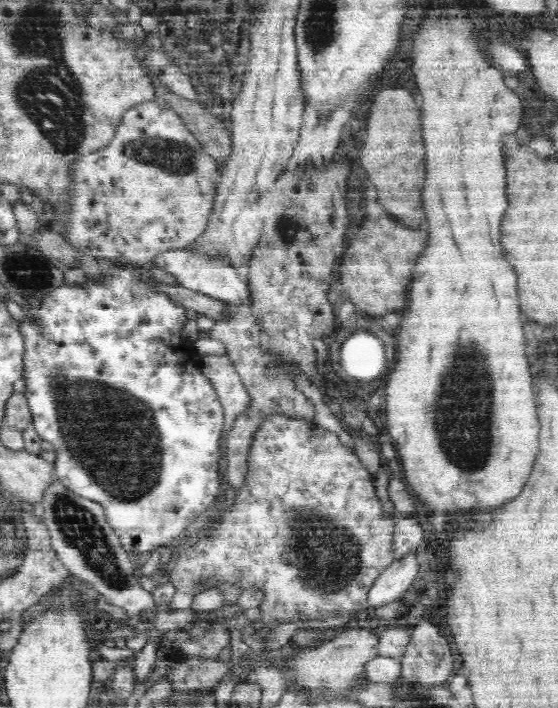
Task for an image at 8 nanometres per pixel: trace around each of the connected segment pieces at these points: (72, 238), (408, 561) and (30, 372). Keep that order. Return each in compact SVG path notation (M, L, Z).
M154 102L138 104L126 110L121 124L117 126L116 136L108 145L78 157L77 161L70 166L69 170L73 171L74 174L74 184L72 184L72 190L70 190L72 191L72 202L70 202L72 203L72 212L70 212L72 216L70 216L70 224L66 226L68 234L61 232L53 224L53 221L50 222L48 228L58 232L60 236L64 236L70 246L73 246L82 254L86 254L86 256L92 256L92 258L100 261L116 259L120 263L134 263L134 265L137 263L137 266L148 266L154 256L158 256L158 254L166 252L166 250L186 249L188 243L194 242L206 230L210 216L213 213L215 197L217 196L217 191L214 188L216 183L214 182L220 179L218 166L216 159L204 150L204 147L197 141L189 127L185 125L185 121L180 120L180 115L176 116L176 112L172 112L172 110L162 110Z
M415 553L393 561L374 581L367 597L370 607L381 607L401 600L406 590L412 586L418 574L419 561Z
M103 263L105 266L105 270L102 270L102 282L92 281L89 277L88 282L84 286L71 286L69 283L64 283L62 286L56 288L56 290L49 292L42 300L40 307L24 307L24 320L19 324L19 331L21 332L21 336L25 339L25 361L23 373L21 374L24 381L26 381L26 390L24 390L23 394L27 396L27 403L32 415L31 426L36 430L36 434L40 436L44 440L44 444L47 447L51 447L56 452L57 460L55 462L55 475L56 482L58 482L63 489L70 490L83 496L84 498L89 498L94 502L98 502L103 506L105 510L105 517L107 521L110 523L110 526L117 532L118 538L120 539L120 544L128 550L128 552L138 552L138 554L142 554L142 552L153 551L157 547L161 545L174 543L176 540L182 537L182 534L190 523L192 523L202 512L204 512L212 502L214 502L215 498L219 495L220 488L220 475L218 472L219 461L221 459L221 450L220 448L220 438L222 438L222 428L224 428L224 409L220 399L218 399L216 390L212 387L212 384L206 378L206 375L202 373L200 370L200 365L195 367L194 372L190 372L190 368L186 368L186 360L182 358L182 354L184 354L184 350L188 350L188 346L186 346L186 340L182 340L181 332L184 326L187 324L186 319L186 308L182 305L176 303L176 301L170 300L170 297L163 296L162 292L155 292L154 289L149 288L147 284L143 284L142 281L137 280L135 278L134 272L131 270L121 270L121 268L117 268L117 266L109 266Z

